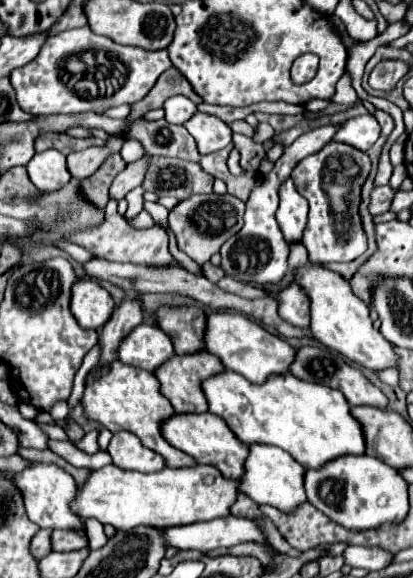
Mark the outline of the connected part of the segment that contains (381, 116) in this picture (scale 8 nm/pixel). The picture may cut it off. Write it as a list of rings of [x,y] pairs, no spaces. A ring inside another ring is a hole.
[[[375,110],[375,114],[373,114],[375,118],[377,118],[377,122],[381,124],[381,132],[383,132],[383,136],[389,136],[391,134],[391,130],[393,130],[393,118],[391,118],[391,114],[387,114],[387,112],[383,112],[383,110]]]

